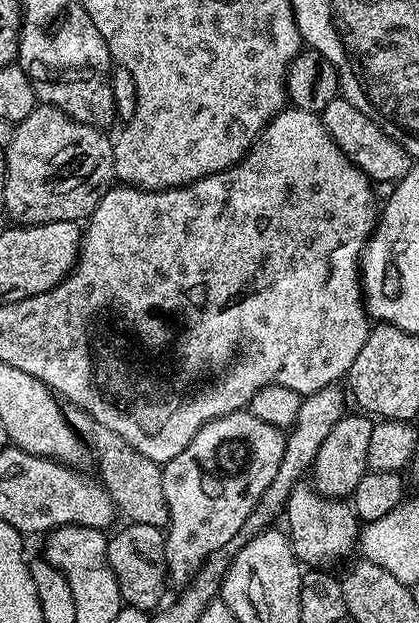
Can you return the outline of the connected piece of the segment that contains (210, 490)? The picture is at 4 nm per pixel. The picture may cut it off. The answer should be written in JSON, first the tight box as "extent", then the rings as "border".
{"extent":[161,410,285,585],"border":[[[249,410],[220,415],[191,437],[191,445],[161,468],[163,497],[167,497],[169,521],[165,531],[165,561],[169,564],[168,578],[177,585],[192,583],[195,573],[219,549],[223,549],[243,529],[247,517],[255,509],[261,494],[271,485],[275,469],[283,457],[285,435],[267,421],[259,421]]]}

